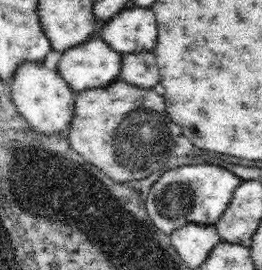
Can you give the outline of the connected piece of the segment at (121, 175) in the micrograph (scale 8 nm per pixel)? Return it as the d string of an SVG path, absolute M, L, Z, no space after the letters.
M121 77L105 87L77 93L72 118L65 133L69 145L117 182L149 177L173 155L175 141L181 135L181 129L167 117L163 97L155 89L143 89Z

